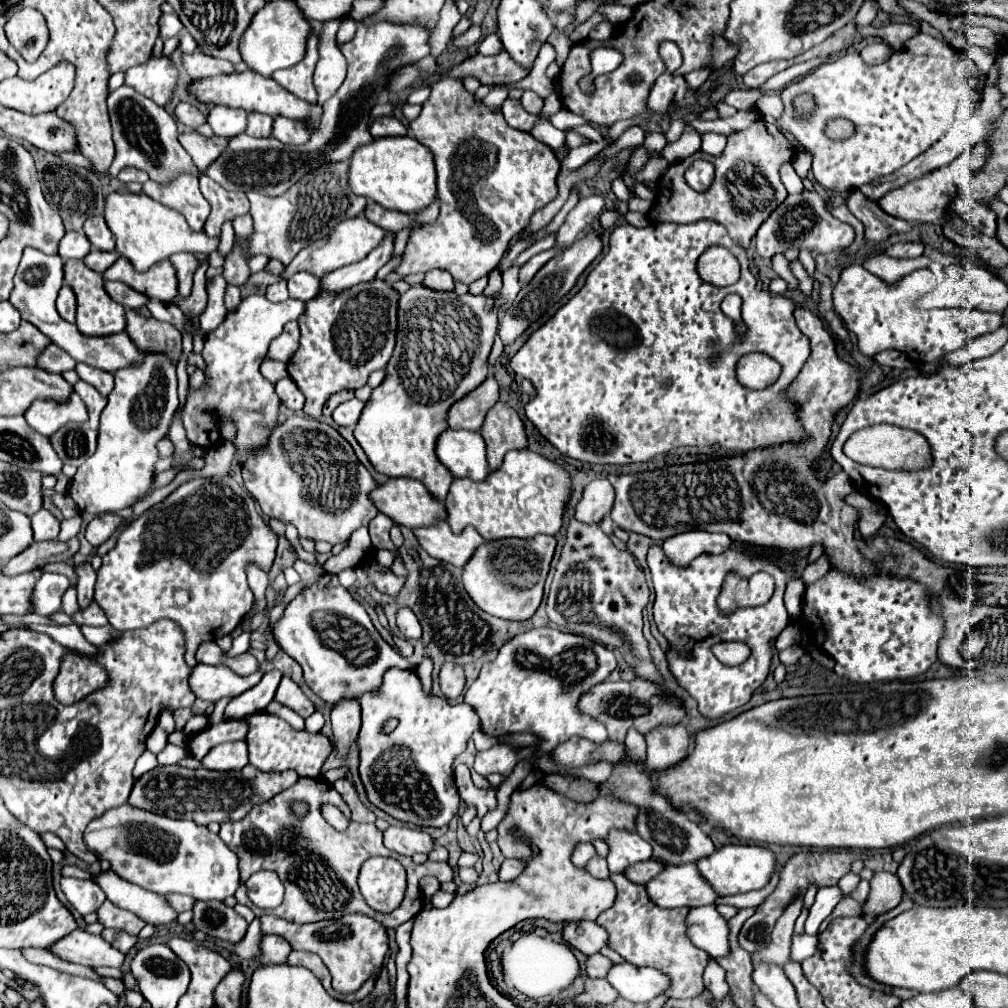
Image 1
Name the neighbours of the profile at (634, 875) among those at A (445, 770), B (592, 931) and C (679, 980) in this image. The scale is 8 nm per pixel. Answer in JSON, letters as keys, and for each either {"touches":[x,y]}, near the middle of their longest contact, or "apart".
{"A":"apart","B":"apart","C":{"touches":[631,881]}}

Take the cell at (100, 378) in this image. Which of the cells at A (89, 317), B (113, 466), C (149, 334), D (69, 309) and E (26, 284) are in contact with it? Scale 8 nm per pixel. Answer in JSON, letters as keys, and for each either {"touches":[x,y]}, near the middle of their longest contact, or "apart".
{"A":"apart","B":{"touches":[113,384]},"C":"apart","D":"apart","E":{"touches":[95,367]}}

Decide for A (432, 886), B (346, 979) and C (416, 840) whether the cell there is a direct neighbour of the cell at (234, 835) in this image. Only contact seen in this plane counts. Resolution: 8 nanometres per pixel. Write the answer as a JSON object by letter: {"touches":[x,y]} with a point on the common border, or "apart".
{"A":{"touches":[422,878]},"B":{"touches":[326,919]},"C":{"touches":[390,849]}}

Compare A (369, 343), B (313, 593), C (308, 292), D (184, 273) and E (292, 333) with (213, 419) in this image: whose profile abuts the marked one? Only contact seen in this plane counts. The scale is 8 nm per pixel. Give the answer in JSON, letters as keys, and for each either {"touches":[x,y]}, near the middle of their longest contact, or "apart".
{"A":{"touches":[302,313]},"B":"apart","C":{"touches":[296,300]},"D":"apart","E":{"touches":[277,336]}}

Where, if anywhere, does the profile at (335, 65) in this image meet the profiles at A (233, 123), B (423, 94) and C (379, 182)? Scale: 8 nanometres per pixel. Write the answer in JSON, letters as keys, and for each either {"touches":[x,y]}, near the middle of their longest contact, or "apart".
{"A":"apart","B":"apart","C":"apart"}

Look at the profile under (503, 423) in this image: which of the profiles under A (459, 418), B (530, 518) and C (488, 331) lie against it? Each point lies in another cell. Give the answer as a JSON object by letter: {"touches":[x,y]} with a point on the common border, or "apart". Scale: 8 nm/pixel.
{"A":{"touches":[486,413]},"B":{"touches":[505,454]},"C":"apart"}

